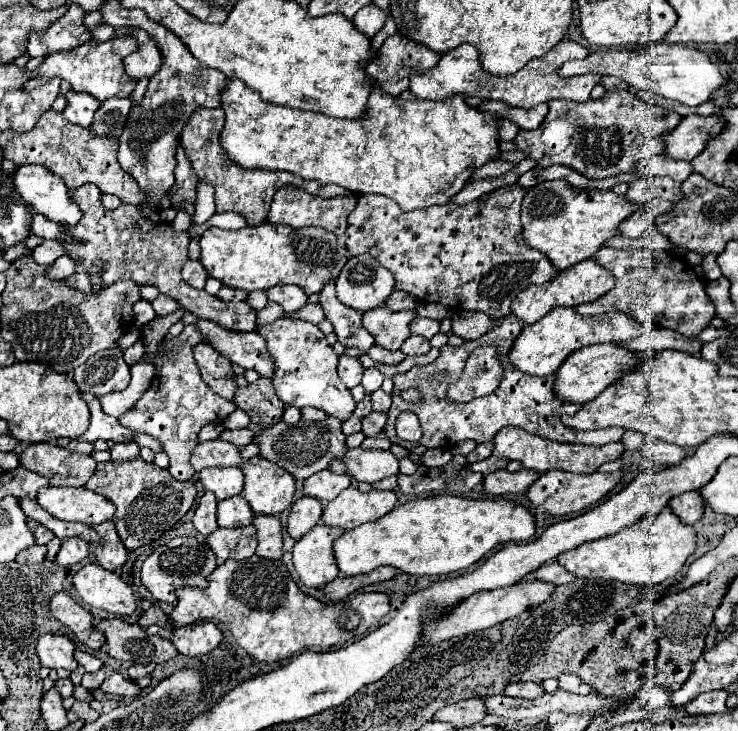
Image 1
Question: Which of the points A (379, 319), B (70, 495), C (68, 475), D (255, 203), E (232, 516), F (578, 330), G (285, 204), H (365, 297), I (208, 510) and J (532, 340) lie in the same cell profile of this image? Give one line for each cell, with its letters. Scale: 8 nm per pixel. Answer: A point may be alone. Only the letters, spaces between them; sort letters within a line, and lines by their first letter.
A
B
C
D
E
F J
G
H
I

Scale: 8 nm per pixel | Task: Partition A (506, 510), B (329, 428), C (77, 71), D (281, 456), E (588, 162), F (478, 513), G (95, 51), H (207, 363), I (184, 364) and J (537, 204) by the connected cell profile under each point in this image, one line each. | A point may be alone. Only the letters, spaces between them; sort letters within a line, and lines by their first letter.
A F
B D
C G
E
H
I
J

